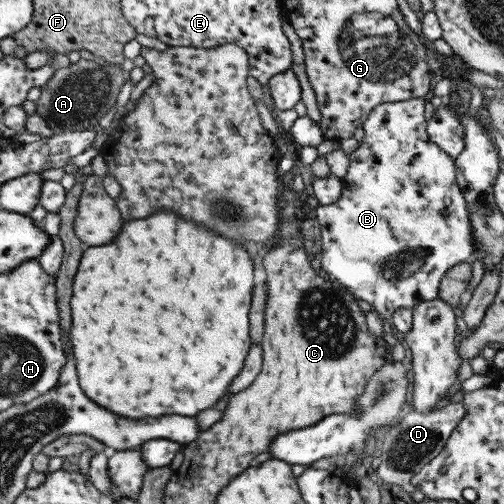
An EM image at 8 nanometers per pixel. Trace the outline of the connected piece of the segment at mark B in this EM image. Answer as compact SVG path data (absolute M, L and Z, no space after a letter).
M422 98L403 100L401 102L385 101L377 107L370 110L366 120L362 123L361 130L363 138L358 143L357 148L348 155L348 168L346 174L340 180L342 192L339 198L333 204L319 206L314 204L317 222L320 228L321 237L321 260L320 264L323 270L332 280L337 280L341 286L344 286L353 296L359 300L371 305L372 310L378 312L382 319L389 320L391 314L397 308L410 308L417 306L423 300L433 300L438 298L439 279L445 271L453 265L464 261L472 252L471 226L467 218L467 204L465 198L454 184L455 166L453 160L440 150L437 144L430 141L426 134L426 121L424 118L424 100Z

